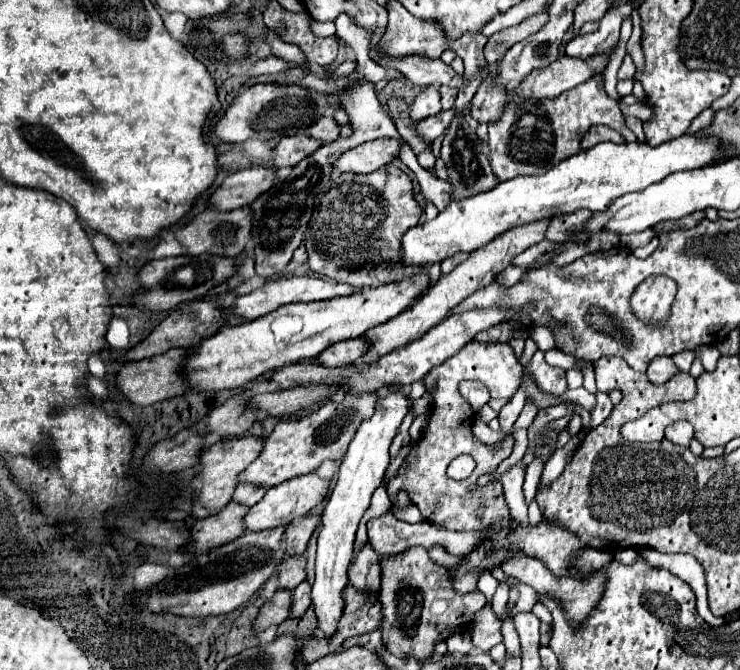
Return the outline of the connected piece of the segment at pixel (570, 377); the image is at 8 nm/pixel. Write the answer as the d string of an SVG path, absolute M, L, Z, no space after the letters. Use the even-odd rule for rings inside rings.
M577 368L569 369L565 372L567 386L569 389L576 389L582 386L583 376Z

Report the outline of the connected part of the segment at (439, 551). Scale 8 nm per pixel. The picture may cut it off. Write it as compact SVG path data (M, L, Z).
M433 545L429 551L429 559L435 563L435 565L443 565L443 567L447 567L447 569L455 569L459 563L463 563L463 557L461 555L451 555L451 553L447 553L447 549L445 547L441 547L441 545Z

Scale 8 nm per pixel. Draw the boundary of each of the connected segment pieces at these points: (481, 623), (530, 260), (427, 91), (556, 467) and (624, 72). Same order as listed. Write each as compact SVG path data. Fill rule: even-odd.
M485 605L481 611L477 611L467 629L471 633L473 645L481 651L489 651L491 647L503 641L501 621L491 605Z
M544 239L541 243L530 247L523 253L517 255L512 264L519 265L521 267L533 266L533 263L541 256L543 253L547 252L547 243L552 243L551 241Z
M431 85L425 87L413 101L411 105L411 119L413 121L421 121L425 117L437 115L441 111L441 103L439 103L439 87Z
M567 447L557 449L549 457L549 461L545 463L545 469L543 469L543 475L541 475L541 481L539 481L541 487L547 487L549 483L553 483L553 479L557 479L563 473L563 469L565 469L565 449Z
M627 53L625 59L623 59L623 63L621 63L621 67L619 67L619 79L629 79L633 75L635 75L635 63L633 63L631 55Z

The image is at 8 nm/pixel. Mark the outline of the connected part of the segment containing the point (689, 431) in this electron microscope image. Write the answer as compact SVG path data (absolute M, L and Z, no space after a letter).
M673 423L673 427L665 431L665 437L675 445L689 447L689 443L693 439L693 427L689 423Z

